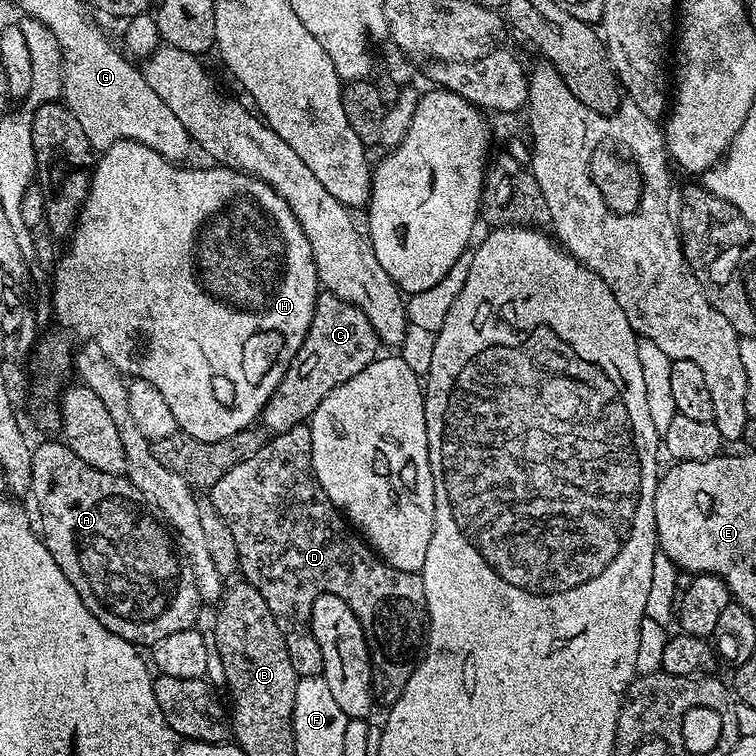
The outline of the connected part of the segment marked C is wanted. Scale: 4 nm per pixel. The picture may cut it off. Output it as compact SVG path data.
M321 291L316 297L314 318L310 322L300 349L296 351L294 358L288 364L286 374L280 379L278 386L264 403L262 424L264 420L265 426L270 430L269 433L275 434L308 422L312 419L314 410L318 410L322 398L326 398L326 394L330 394L330 390L334 390L334 386L354 378L354 374L358 374L358 370L366 370L368 363L377 359L378 351L376 352L376 348L379 349L380 347L380 337L368 328L364 318L358 312L353 311L353 308L348 307L347 303L342 302L342 298L338 298L334 293Z

